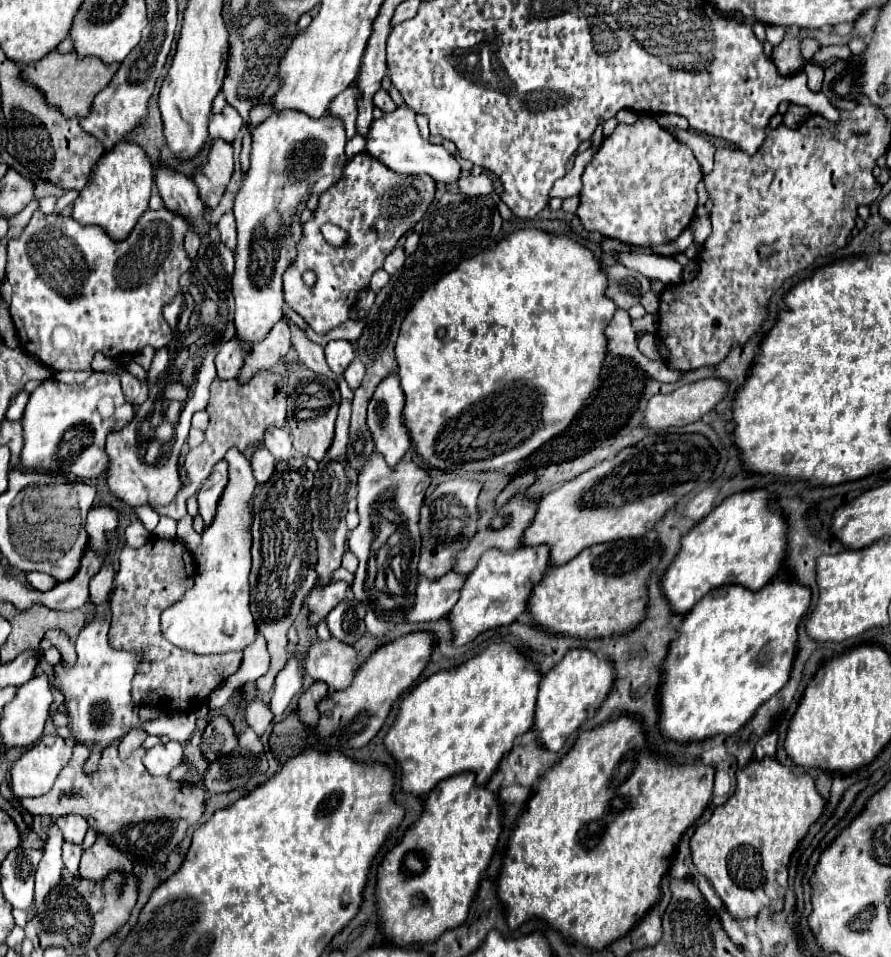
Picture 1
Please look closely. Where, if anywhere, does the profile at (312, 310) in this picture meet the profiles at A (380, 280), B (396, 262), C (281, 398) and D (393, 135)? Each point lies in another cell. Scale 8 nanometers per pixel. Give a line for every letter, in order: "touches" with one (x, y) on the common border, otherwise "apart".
A: touches (372, 275)
B: touches (388, 255)
C: apart
D: touches (404, 173)

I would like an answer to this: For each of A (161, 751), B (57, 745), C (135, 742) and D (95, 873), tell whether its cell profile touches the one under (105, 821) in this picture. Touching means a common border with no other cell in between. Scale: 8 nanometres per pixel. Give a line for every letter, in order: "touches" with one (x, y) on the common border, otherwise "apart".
A: touches (147, 768)
B: touches (55, 778)
C: touches (131, 752)
D: touches (116, 849)

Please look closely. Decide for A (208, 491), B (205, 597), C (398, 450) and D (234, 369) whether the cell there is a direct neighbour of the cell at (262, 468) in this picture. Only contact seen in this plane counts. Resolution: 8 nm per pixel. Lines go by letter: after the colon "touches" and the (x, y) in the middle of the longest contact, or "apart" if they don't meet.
A: apart
B: touches (252, 473)
C: apart
D: apart

